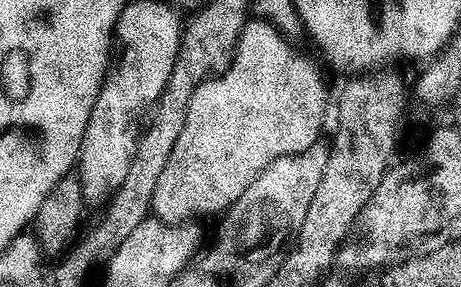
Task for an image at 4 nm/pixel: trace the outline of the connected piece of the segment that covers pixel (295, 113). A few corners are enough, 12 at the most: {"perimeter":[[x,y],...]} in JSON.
{"perimeter":[[270,20],[193,98],[151,212],[234,204],[320,139],[319,68]]}

